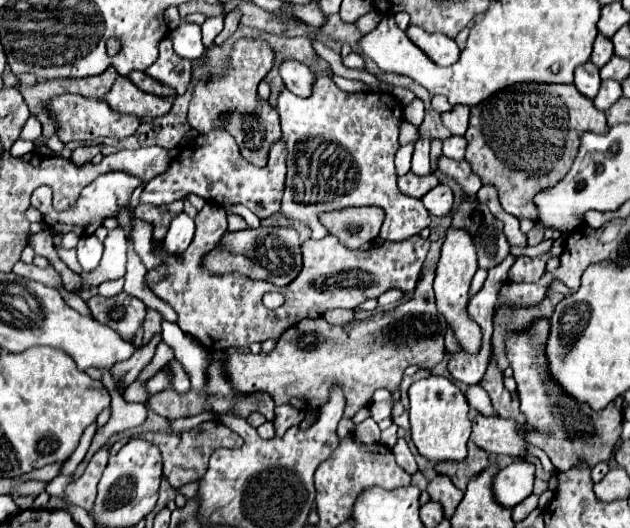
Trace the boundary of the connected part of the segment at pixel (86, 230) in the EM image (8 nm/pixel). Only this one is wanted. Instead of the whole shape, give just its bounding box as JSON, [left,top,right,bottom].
[32,172,140,236]

